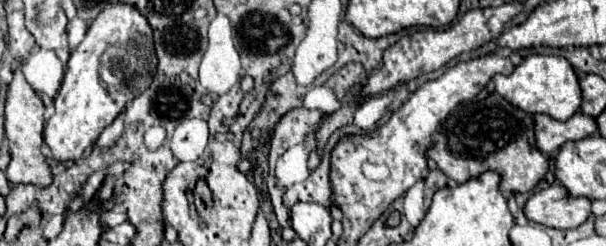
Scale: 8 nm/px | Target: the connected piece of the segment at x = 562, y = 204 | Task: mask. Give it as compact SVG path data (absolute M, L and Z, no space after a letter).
M558 182L532 194L524 204L524 216L536 224L570 230L590 216L590 200L570 196Z

